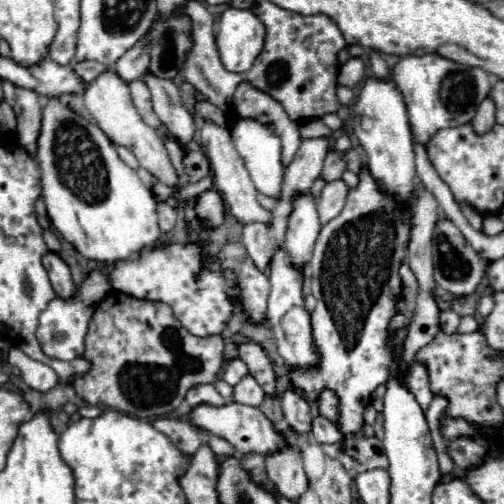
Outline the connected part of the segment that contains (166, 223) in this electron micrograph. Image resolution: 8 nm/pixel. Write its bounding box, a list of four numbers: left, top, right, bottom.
[157,203,177,233]

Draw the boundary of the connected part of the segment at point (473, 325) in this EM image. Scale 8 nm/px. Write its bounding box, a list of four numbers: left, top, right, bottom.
[457,315,479,333]

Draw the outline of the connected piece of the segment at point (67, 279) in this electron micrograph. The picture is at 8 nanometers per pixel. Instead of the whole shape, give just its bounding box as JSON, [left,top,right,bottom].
[43,251,75,297]

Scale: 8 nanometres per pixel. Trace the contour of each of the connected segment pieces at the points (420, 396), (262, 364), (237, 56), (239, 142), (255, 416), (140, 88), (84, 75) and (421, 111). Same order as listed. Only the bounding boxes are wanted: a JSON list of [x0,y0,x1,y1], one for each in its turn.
[[407,365,433,409],[241,343,277,397],[217,7,265,73],[231,117,285,199],[179,401,285,455],[129,79,161,127],[73,61,107,85],[391,55,491,145]]

